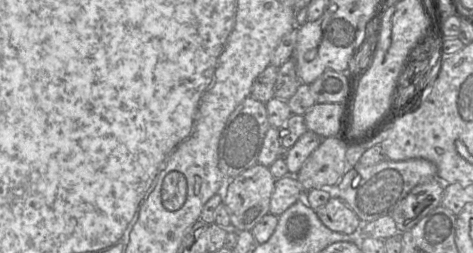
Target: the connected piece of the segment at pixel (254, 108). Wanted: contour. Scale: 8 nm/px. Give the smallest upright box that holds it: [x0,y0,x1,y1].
[218,95,270,181]

